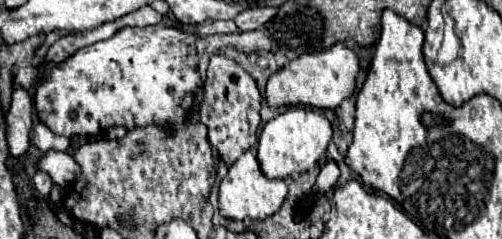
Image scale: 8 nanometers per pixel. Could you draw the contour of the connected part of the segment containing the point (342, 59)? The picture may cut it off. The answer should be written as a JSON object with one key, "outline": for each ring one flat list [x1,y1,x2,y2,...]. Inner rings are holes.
{"outline":[[337,43,327,51,301,55,289,61,289,65,279,69,277,73,273,73,267,79,265,101,269,107,307,105,307,107,317,107,317,109,335,109,339,107,343,99,353,95,357,71,359,71,357,55,343,43]]}

